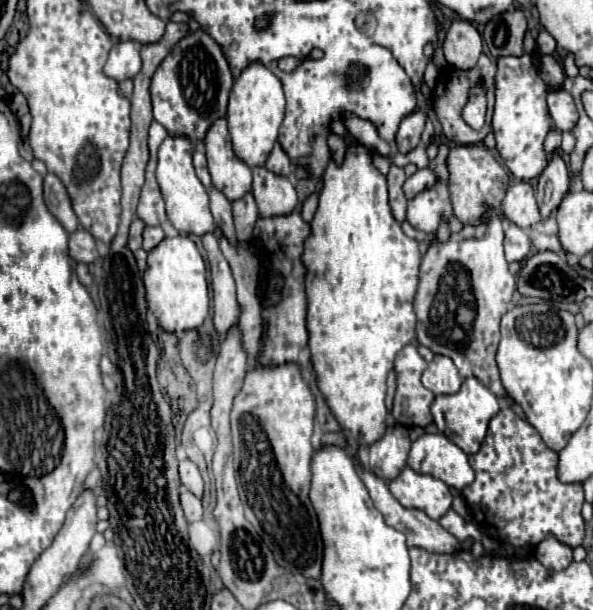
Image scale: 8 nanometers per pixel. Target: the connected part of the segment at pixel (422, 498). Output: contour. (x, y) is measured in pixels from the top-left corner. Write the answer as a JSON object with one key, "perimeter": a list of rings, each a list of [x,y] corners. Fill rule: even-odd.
{"perimeter":[[[409,466],[389,482],[389,490],[401,506],[423,510],[433,520],[445,516],[453,502],[453,494],[445,482],[433,476],[417,474]]]}

